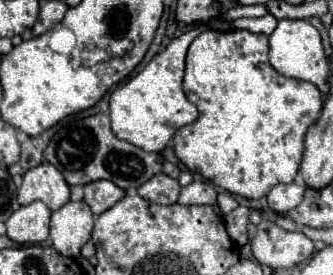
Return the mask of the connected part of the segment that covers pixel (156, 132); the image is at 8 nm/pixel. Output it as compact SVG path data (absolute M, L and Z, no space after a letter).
M200 26L172 40L160 54L156 54L148 62L148 66L142 72L120 84L110 94L110 120L114 136L146 152L162 152L176 130L180 130L186 124L192 124L198 118L198 108L186 98L182 90L182 78L188 46L204 28L206 26Z

